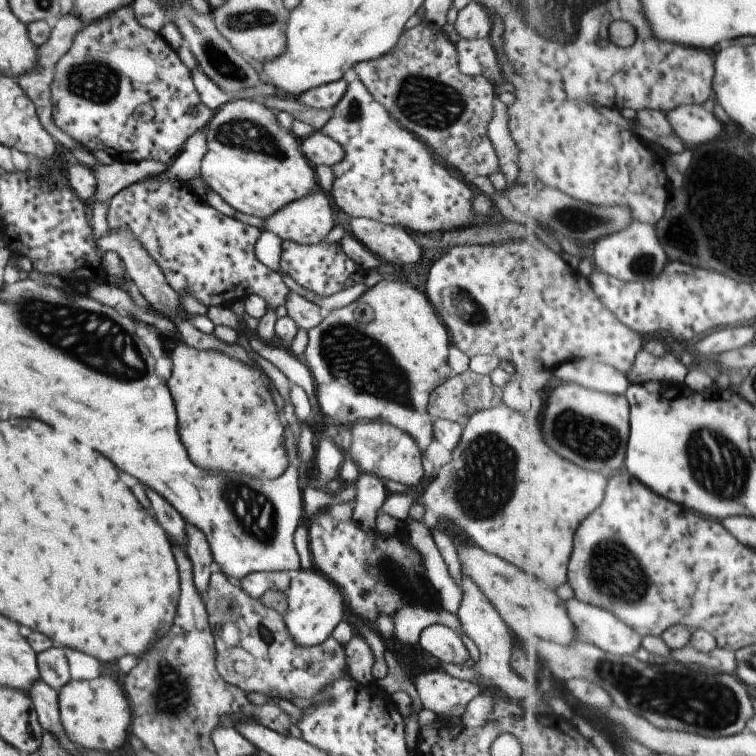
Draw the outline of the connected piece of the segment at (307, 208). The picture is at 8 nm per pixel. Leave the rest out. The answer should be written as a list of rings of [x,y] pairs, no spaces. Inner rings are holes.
[[[322,190],[313,191],[306,197],[290,202],[263,220],[265,226],[258,227],[259,230],[267,230],[281,239],[287,239],[300,245],[321,243],[324,236],[334,227],[331,219],[331,200],[328,194]]]

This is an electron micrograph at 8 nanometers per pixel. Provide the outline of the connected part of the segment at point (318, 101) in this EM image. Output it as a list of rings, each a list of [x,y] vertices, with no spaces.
[[[341,77],[339,80],[310,88],[304,93],[298,94],[295,100],[303,106],[312,106],[331,112],[331,109],[345,94],[347,85],[348,82]]]

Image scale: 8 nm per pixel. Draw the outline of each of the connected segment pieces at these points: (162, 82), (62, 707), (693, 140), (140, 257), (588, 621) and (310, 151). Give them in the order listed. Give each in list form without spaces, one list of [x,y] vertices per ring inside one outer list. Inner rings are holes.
[[[130,4],[113,10],[113,12],[106,14],[99,20],[92,20],[85,24],[75,35],[68,51],[56,62],[52,75],[53,78],[50,86],[50,101],[52,102],[51,112],[53,122],[57,125],[57,128],[60,128],[69,138],[75,140],[75,142],[79,142],[80,147],[88,148],[89,150],[105,150],[113,156],[114,160],[121,160],[125,163],[136,163],[145,159],[153,159],[171,164],[183,150],[185,140],[197,129],[205,127],[213,116],[213,110],[205,107],[199,99],[199,94],[193,86],[193,83],[191,83],[188,68],[181,62],[176,51],[163,41],[163,38],[158,32],[147,30],[137,22]],[[189,106],[197,107],[197,114],[195,114],[195,116],[189,116],[189,114],[187,114]]]
[[[109,676],[94,679],[71,679],[57,692],[56,703],[60,727],[64,735],[76,746],[97,752],[113,752],[123,746],[131,722],[129,706],[119,686]]]
[[[702,105],[678,106],[668,114],[668,119],[677,132],[676,136],[685,142],[685,146],[703,146],[707,142],[713,142],[725,128],[725,124]]]
[[[127,229],[107,231],[100,239],[96,240],[95,244],[102,253],[112,250],[121,256],[125,270],[133,284],[135,284],[137,292],[143,296],[155,314],[164,316],[174,323],[180,323],[182,320],[188,321],[191,326],[194,326],[203,334],[211,334],[213,332],[215,325],[211,323],[206,314],[203,316],[200,314],[190,315],[183,308],[181,299],[171,284],[169,284],[170,282],[164,279],[163,273],[159,270],[155,261],[138,245],[138,242],[134,240],[133,235]]]
[[[576,596],[567,599],[564,607],[570,619],[576,624],[578,636],[584,641],[597,645],[601,650],[612,655],[627,656],[641,647],[641,636],[634,628],[627,626],[616,614],[591,603],[583,602]]]
[[[317,130],[299,140],[298,150],[313,168],[321,164],[331,167],[343,158],[341,146]]]

